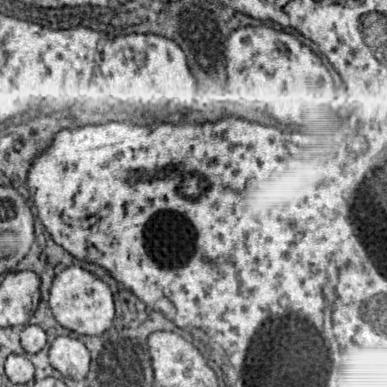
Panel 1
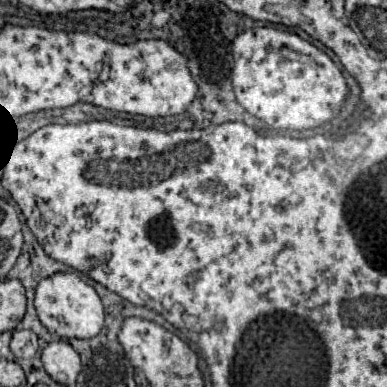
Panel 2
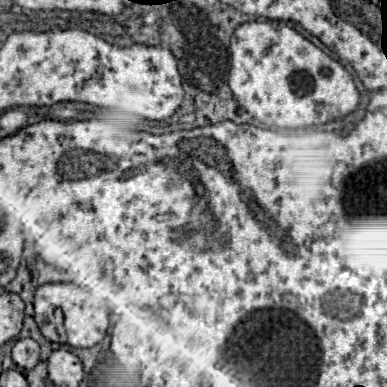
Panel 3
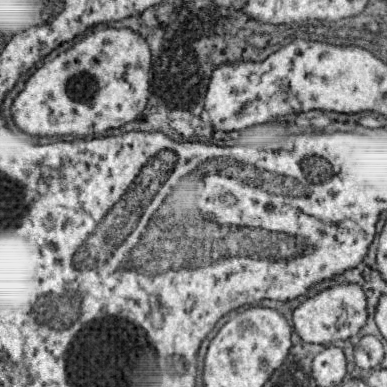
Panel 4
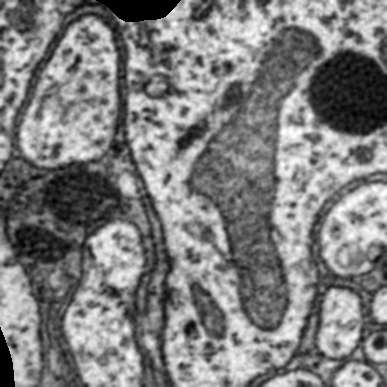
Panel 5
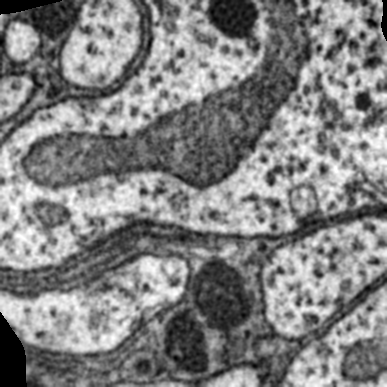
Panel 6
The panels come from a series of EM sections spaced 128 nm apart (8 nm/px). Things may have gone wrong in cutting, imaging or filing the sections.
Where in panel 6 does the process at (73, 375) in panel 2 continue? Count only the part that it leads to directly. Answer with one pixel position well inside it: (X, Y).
(21, 41)

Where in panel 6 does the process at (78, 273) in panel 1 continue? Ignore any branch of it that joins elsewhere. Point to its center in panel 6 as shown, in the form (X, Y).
(6, 97)

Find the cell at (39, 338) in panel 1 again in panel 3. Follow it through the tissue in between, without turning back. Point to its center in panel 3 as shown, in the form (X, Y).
(26, 352)

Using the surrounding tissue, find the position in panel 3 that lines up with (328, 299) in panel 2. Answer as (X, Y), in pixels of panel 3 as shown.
(322, 294)

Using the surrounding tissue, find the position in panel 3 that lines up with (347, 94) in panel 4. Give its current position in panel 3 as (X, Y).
(33, 89)

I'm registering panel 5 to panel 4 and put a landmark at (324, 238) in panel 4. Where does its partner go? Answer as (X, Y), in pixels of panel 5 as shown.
(257, 317)

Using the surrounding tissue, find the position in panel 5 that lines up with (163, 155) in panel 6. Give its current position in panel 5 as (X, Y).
(239, 209)

